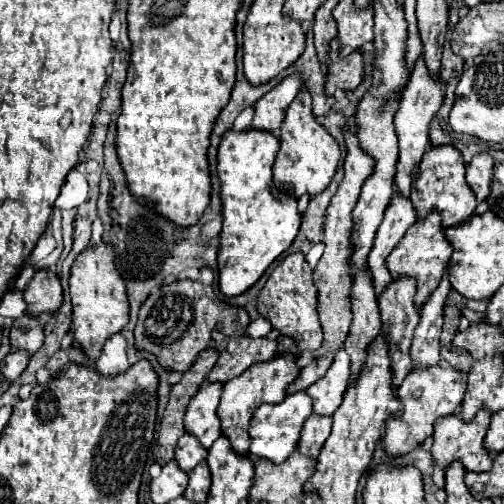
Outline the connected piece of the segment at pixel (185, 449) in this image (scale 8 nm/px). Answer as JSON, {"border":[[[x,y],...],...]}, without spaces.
{"border":[[[183,434],[175,448],[175,462],[179,464],[179,468],[189,472],[199,462],[203,462],[203,458],[207,458],[207,450],[203,450],[203,446],[199,446],[199,442],[191,438],[191,434]]]}

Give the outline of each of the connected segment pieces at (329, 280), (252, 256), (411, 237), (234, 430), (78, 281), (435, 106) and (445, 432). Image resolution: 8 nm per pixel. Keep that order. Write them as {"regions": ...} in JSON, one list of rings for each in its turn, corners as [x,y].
{"regions":[[[[349,126],[345,128],[345,146],[347,146],[347,156],[345,156],[345,176],[327,208],[325,214],[325,228],[323,228],[323,244],[325,244],[325,252],[319,260],[319,264],[313,270],[313,280],[315,286],[319,290],[319,318],[321,318],[321,326],[323,326],[323,346],[315,352],[315,358],[319,354],[325,354],[327,350],[333,350],[333,354],[343,346],[345,338],[347,338],[347,330],[351,326],[351,300],[349,300],[349,292],[351,292],[351,276],[345,274],[345,262],[349,262],[351,256],[351,212],[355,208],[355,202],[361,194],[361,186],[367,180],[367,176],[373,174],[373,158],[361,150],[357,136],[349,130]]],[[[245,130],[227,134],[219,144],[217,154],[217,176],[221,182],[221,210],[223,210],[223,230],[219,234],[219,290],[223,296],[239,296],[249,290],[269,268],[269,264],[285,252],[297,236],[301,226],[301,216],[297,212],[297,200],[287,196],[285,192],[277,190],[271,180],[271,168],[275,162],[275,154],[279,152],[279,140],[273,134],[259,132],[259,130]]],[[[429,214],[429,218],[419,220],[417,224],[413,224],[405,232],[401,242],[387,256],[385,264],[387,264],[387,270],[391,272],[393,280],[397,280],[401,276],[407,276],[407,278],[413,278],[417,282],[417,294],[415,294],[413,302],[415,302],[415,308],[419,310],[429,300],[431,292],[439,286],[439,280],[447,270],[449,258],[451,258],[451,244],[447,242],[445,234],[443,234],[443,228],[439,226],[439,214]]],[[[285,354],[273,358],[273,362],[263,362],[259,366],[251,366],[251,370],[245,370],[239,378],[233,378],[231,382],[223,384],[221,402],[217,406],[217,416],[223,426],[223,436],[229,438],[231,450],[239,456],[247,456],[251,438],[247,438],[247,426],[251,422],[251,414],[261,404],[277,404],[283,402],[287,386],[299,376],[299,368],[295,366],[295,358]]],[[[97,246],[91,250],[85,250],[71,268],[69,278],[69,292],[73,302],[73,334],[77,344],[83,348],[87,358],[97,360],[101,346],[105,340],[117,332],[123,330],[123,326],[129,322],[129,304],[127,294],[123,286],[123,278],[119,278],[113,262],[111,262],[111,250],[107,246]]],[[[419,58],[415,62],[409,84],[403,90],[399,110],[395,112],[395,122],[393,122],[395,132],[397,132],[397,140],[399,140],[399,160],[397,160],[397,172],[395,172],[395,188],[405,198],[409,198],[411,182],[417,174],[417,164],[421,162],[421,158],[425,154],[425,148],[429,144],[429,134],[427,134],[429,132],[429,122],[435,116],[435,112],[439,110],[439,106],[443,102],[443,94],[445,94],[445,84],[439,78],[433,80],[427,74],[427,66],[425,66],[423,58]]],[[[479,410],[479,414],[469,424],[463,422],[459,416],[439,418],[439,422],[435,424],[433,448],[431,448],[433,464],[439,466],[441,470],[445,470],[451,462],[459,460],[467,472],[487,472],[487,470],[491,470],[493,460],[491,460],[491,454],[483,446],[483,438],[485,438],[485,432],[489,428],[489,420],[491,420],[491,414],[487,410]]]]}

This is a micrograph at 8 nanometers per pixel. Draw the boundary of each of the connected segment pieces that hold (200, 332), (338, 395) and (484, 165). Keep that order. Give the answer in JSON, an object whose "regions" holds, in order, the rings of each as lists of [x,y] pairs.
{"regions":[[[[201,270],[201,280],[175,280],[155,290],[139,310],[135,326],[135,348],[155,354],[157,362],[173,372],[187,372],[191,362],[209,348],[211,332],[215,330],[221,316],[221,302],[213,296],[213,272]]],[[[341,348],[335,354],[335,360],[327,370],[327,374],[305,390],[313,400],[313,414],[333,416],[333,412],[339,408],[343,392],[347,390],[349,372],[351,372],[349,358],[347,358],[347,352]]],[[[489,152],[475,154],[473,160],[467,164],[467,182],[469,182],[469,186],[475,192],[479,202],[487,198],[487,192],[491,188],[493,164],[495,164],[495,160]]]]}

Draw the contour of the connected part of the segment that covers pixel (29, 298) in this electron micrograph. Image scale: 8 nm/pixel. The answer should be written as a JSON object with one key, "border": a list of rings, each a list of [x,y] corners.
{"border":[[[47,268],[37,270],[33,280],[25,288],[25,302],[29,314],[55,312],[63,302],[63,288],[59,276]]]}

